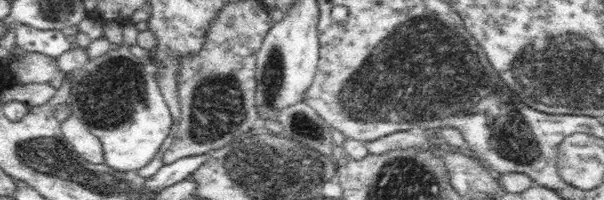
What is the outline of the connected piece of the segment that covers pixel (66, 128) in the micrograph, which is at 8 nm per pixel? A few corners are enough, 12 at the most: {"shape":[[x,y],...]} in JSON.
{"shape":[[74,116],[61,129],[70,149],[82,161],[104,163],[99,139]]}

